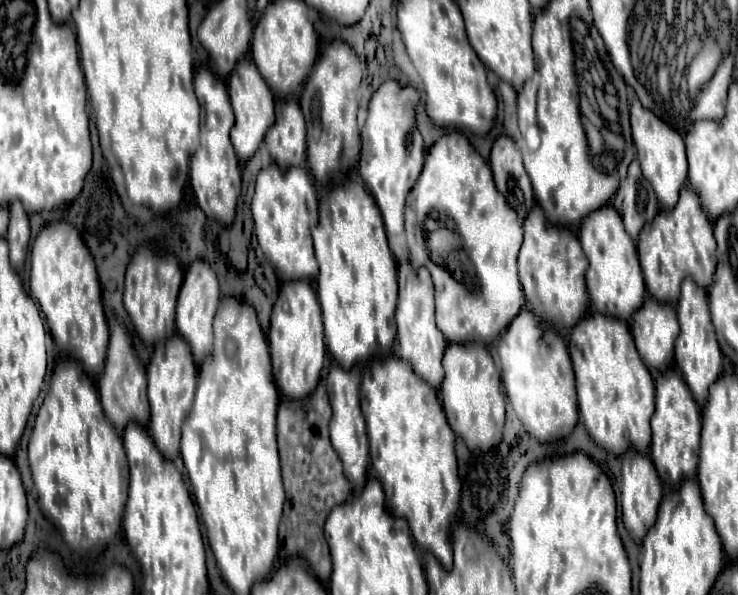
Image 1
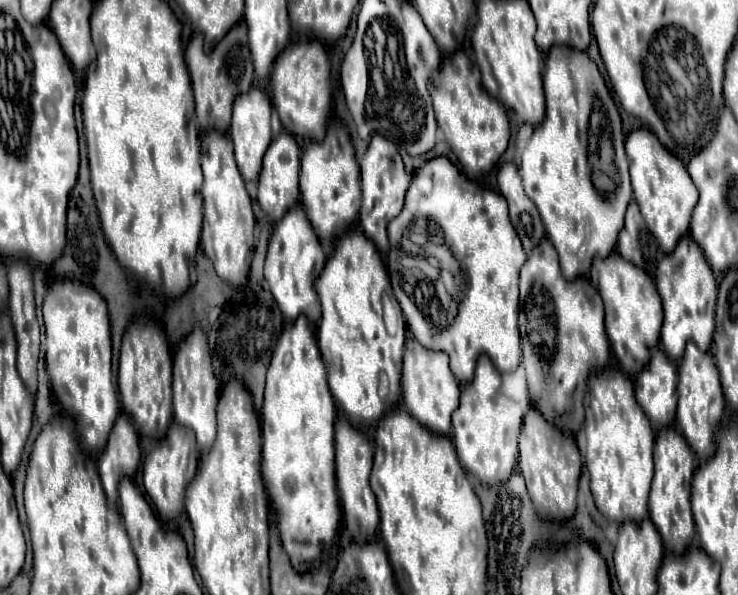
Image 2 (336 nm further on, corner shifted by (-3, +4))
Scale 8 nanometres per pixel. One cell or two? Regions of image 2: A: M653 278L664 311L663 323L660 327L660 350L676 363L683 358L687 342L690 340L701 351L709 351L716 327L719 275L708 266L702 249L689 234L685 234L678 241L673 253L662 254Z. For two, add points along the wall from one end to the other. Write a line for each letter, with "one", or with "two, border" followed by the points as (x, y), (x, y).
A: one

